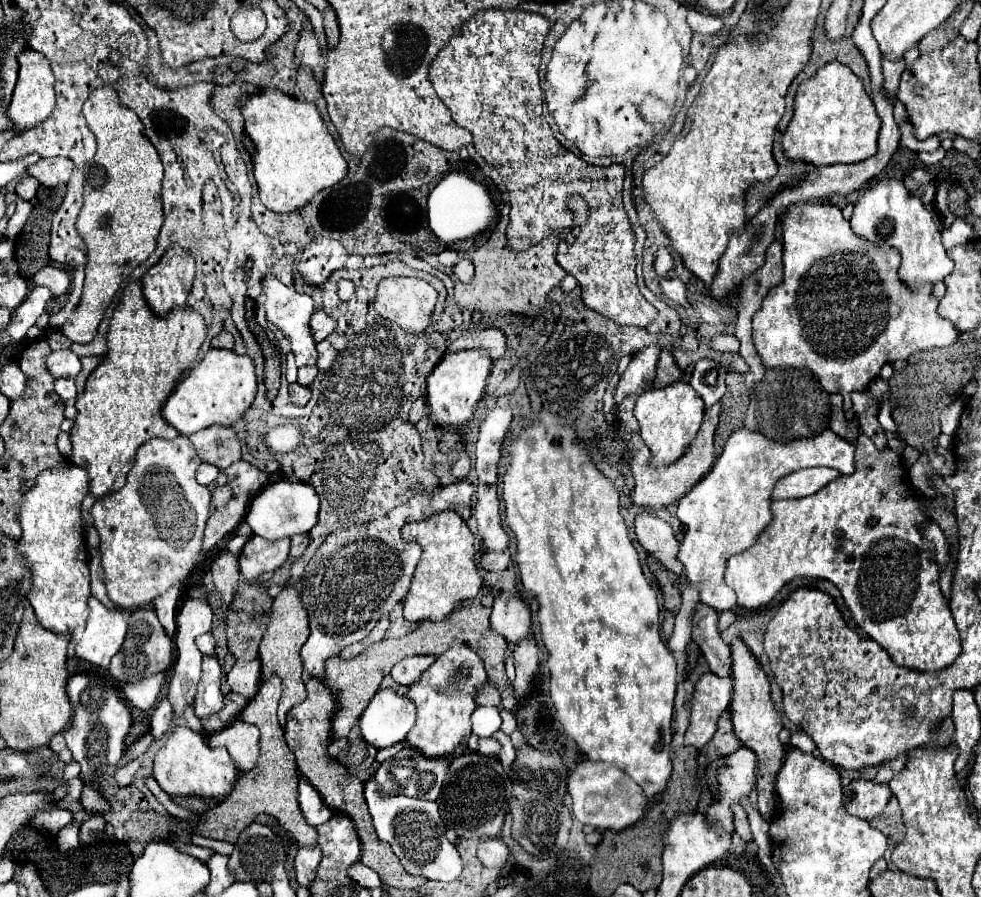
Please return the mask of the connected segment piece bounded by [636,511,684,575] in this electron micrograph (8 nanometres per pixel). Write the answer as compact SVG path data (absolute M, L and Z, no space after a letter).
M644 511L636 517L636 537L638 543L656 559L660 559L660 563L670 571L680 575L684 571L682 563L678 561L678 547L680 543L676 541L672 527L662 521L660 517L656 517L650 511Z

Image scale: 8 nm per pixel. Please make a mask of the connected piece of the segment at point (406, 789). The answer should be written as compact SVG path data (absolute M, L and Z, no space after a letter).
M404 747L402 751L398 751L392 759L384 761L378 771L376 771L376 783L382 787L384 793L402 793L408 797L418 797L418 799L438 799L440 789L444 785L444 777L448 773L450 767L450 759L440 759L440 761L432 761L428 757L424 757L422 753L416 753L416 749L412 747Z

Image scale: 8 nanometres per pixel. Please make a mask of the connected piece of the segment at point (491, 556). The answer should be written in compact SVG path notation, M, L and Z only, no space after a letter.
M502 551L502 553L484 553L482 555L482 567L488 569L488 571L502 571L506 569L510 563L510 555L508 551Z

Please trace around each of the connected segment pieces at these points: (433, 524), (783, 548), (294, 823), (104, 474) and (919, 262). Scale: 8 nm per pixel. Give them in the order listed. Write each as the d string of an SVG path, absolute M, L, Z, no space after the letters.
M442 511L424 521L404 525L404 539L416 541L422 547L422 557L404 599L406 621L442 621L452 613L456 603L478 595L482 579L474 563L474 535L456 511Z
M860 435L856 445L856 471L852 475L838 477L808 497L774 501L770 511L772 521L756 543L728 559L726 583L736 591L740 607L758 609L770 603L794 577L828 579L840 589L852 619L870 639L888 651L896 665L916 671L938 671L960 655L960 635L938 585L940 569L934 553L926 549L926 541L920 535L920 527L930 519L924 515L922 499L916 497L900 457L892 449L878 451L870 437Z
M272 675L268 679L262 679L258 685L258 693L248 701L248 705L240 713L242 721L252 723L260 729L260 759L252 771L242 773L238 777L234 791L228 795L224 803L220 803L220 807L200 815L200 823L198 823L200 835L234 843L238 839L238 833L244 831L244 827L252 825L260 813L266 813L276 817L280 825L286 827L288 833L292 833L292 837L298 841L300 847L316 847L316 839L318 839L316 827L306 823L304 815L300 813L300 805L296 801L296 785L300 777L294 763L294 755L286 745L284 729L280 727L276 717L278 701L280 699L276 699L276 677Z
M138 283L126 285L122 301L116 307L114 317L110 321L108 353L104 361L98 365L98 369L92 371L92 375L88 377L84 393L78 395L76 401L78 415L74 419L74 429L70 433L70 441L72 441L70 461L88 471L92 497L102 499L104 495L110 495L126 485L126 475L134 465L136 451L142 443L146 443L152 437L174 439L178 435L178 431L164 421L160 409L166 397L176 387L180 375L194 365L200 345L206 339L206 331L208 331L206 321L198 311L190 307L182 307L182 309L174 309L168 317L158 317L148 309L140 285Z
M882 179L876 181L854 205L854 215L850 219L852 231L870 241L896 247L902 255L898 277L904 285L936 285L946 275L952 273L954 263L948 259L946 249L940 239L940 227L934 223L932 213L926 211L918 197L912 197L900 179Z

